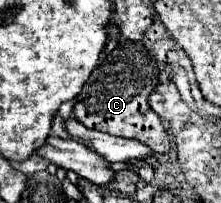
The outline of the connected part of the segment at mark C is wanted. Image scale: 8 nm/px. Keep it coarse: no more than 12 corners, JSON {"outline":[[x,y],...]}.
{"outline":[[121,41],[73,99],[85,127],[169,151],[153,53]]}

